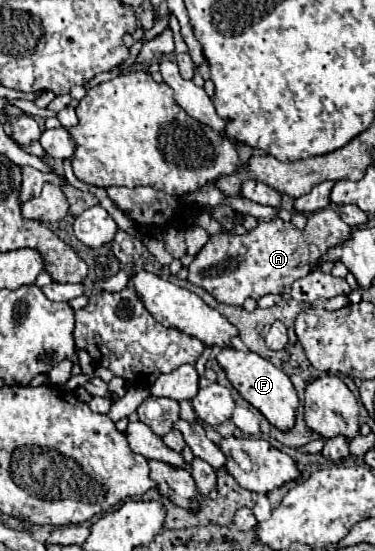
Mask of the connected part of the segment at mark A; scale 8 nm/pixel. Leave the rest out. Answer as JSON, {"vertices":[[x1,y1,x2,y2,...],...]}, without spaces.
{"vertices":[[333,209,309,213,305,229,297,229,293,223,287,223,279,217,271,221,259,221,257,227,245,235,211,235,207,245,189,265,187,279,193,285,209,291,225,305,243,305,247,297,257,301,269,293,285,297,291,293,293,281,305,277,309,271,317,271,319,261,327,249,349,241,351,233,351,227,345,225]]}

